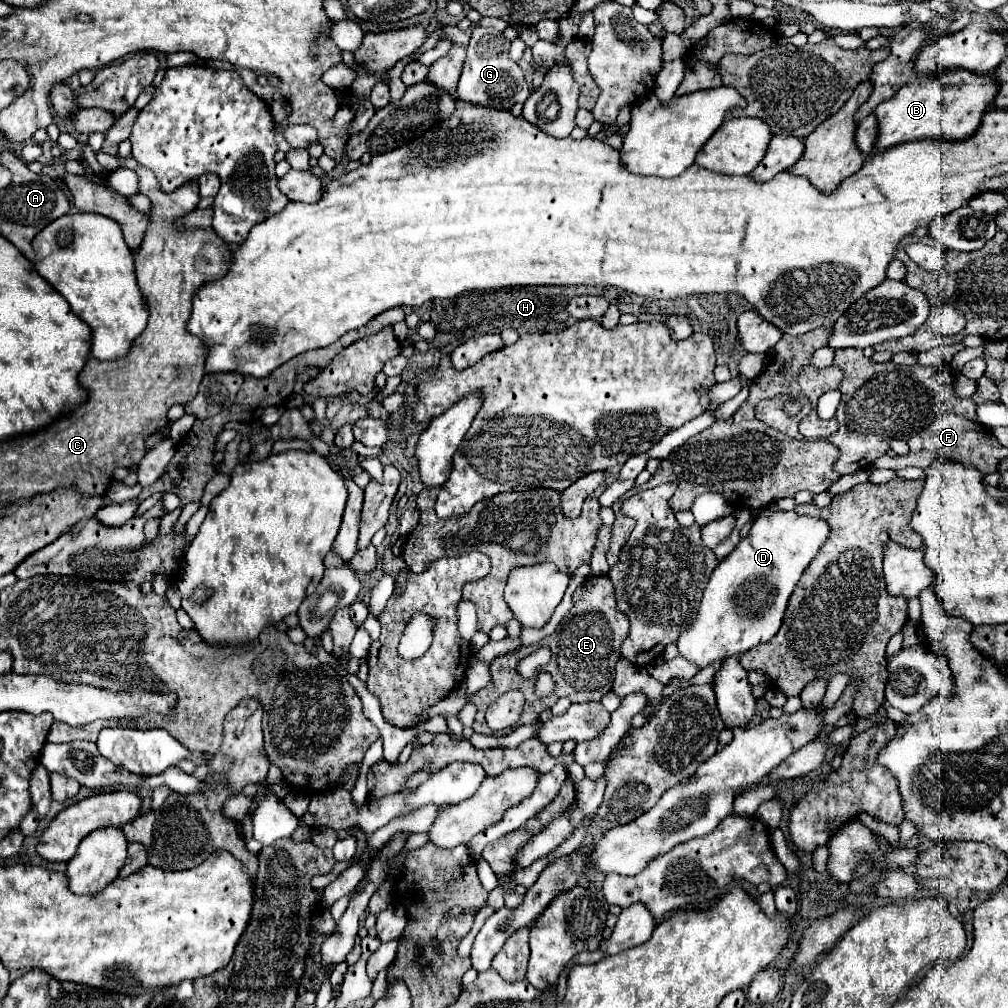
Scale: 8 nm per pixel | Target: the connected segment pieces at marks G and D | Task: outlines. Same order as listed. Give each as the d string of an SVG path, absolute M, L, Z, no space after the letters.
M477 25L471 33L471 41L467 47L467 59L463 63L457 97L463 101L491 105L491 107L507 107L511 109L513 103L525 103L529 97L529 85L521 67L509 59L511 41L493 27Z
M763 509L751 525L749 537L741 539L713 569L693 625L677 639L679 653L701 671L713 661L735 657L759 643L767 643L779 631L791 591L827 535L829 525L823 519L801 517L795 511L775 513Z

